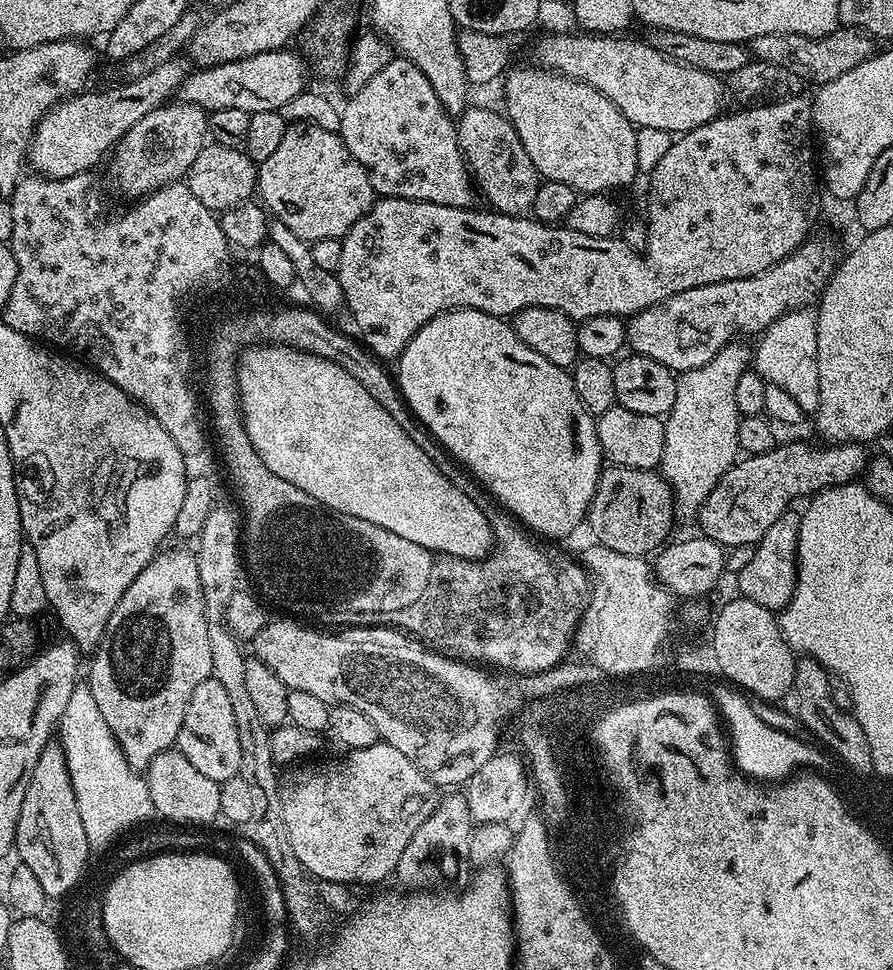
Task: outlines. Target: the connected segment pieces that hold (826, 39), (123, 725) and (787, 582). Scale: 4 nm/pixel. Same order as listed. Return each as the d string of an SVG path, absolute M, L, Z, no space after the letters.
M840 26L835 32L825 36L803 36L789 32L758 34L758 38L750 42L750 52L755 59L774 66L783 66L785 70L790 70L790 74L798 74L800 80L813 80L813 85L819 86L834 82L834 78L842 78L846 70L854 70L854 66L869 60L874 54L874 41L857 28Z
M172 548L169 552L157 552L142 574L130 582L126 594L122 594L122 602L114 606L106 634L90 659L92 665L89 668L87 665L86 683L90 694L98 701L102 718L106 718L106 726L110 726L128 765L137 770L147 769L154 757L175 745L194 689L212 674L208 615L204 613L202 582L198 578L196 557L191 551Z
M789 508L782 513L777 521L766 530L766 534L753 547L752 556L741 568L736 584L743 599L766 606L773 612L779 612L786 607L796 589L797 576L797 546L800 533L800 516L795 509Z

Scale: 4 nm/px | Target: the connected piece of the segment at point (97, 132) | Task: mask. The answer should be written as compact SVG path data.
M183 59L162 62L150 74L137 80L128 80L117 88L105 92L85 90L75 96L61 100L56 107L41 118L28 144L27 163L33 173L49 176L55 180L65 180L83 172L92 172L100 159L107 157L115 149L120 139L150 110L161 108L179 93L184 83L186 70Z

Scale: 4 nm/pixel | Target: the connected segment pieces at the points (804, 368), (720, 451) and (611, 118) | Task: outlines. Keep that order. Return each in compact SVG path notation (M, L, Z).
M811 307L796 308L793 312L785 312L779 316L766 331L759 333L760 345L754 348L754 368L769 384L782 386L798 406L806 414L815 413L816 407L820 405L820 391L818 390L818 322L816 313Z
M741 342L727 344L706 366L679 373L674 406L664 420L666 446L662 446L659 473L672 488L676 510L681 517L695 517L706 502L710 490L718 486L722 474L731 470L741 455L738 426L741 422L734 390L738 378L749 371L750 348Z
M513 67L503 77L503 107L541 177L566 182L580 194L612 194L615 188L626 187L640 172L636 125L594 86L548 68L531 67Z

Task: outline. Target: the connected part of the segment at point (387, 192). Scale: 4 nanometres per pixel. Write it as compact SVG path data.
M393 58L390 66L385 66L376 77L370 78L370 82L366 82L358 94L348 96L346 102L348 105L343 105L340 113L338 135L344 141L346 150L350 150L350 154L366 170L370 186L377 197L425 200L438 206L455 208L470 208L477 203L478 192L458 146L453 117L448 115L442 102L438 102L438 94L434 94L430 78L426 78L426 74L422 74L414 62Z

